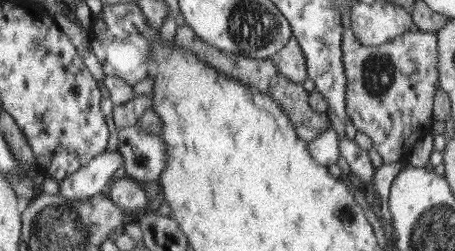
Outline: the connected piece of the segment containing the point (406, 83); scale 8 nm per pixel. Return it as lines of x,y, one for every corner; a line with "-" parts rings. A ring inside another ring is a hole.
352,27
343,30
342,63
348,81
346,82
346,113
357,131
366,133
372,139
372,145
382,157
384,165
396,163
410,155
416,141
431,131
434,120
434,95
439,87
437,47
437,31
409,30
385,44
366,46
354,37

